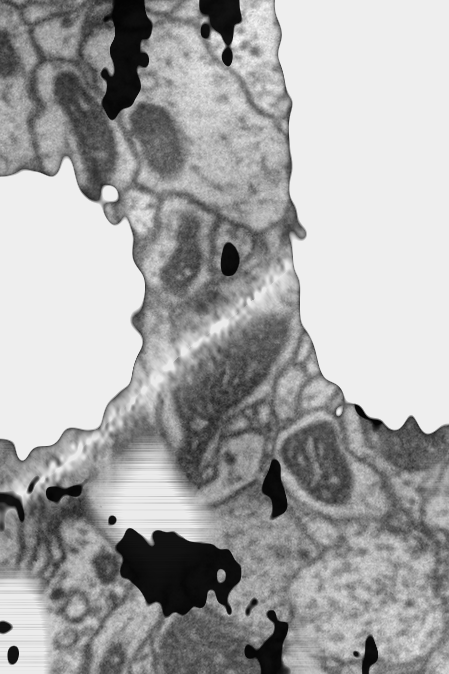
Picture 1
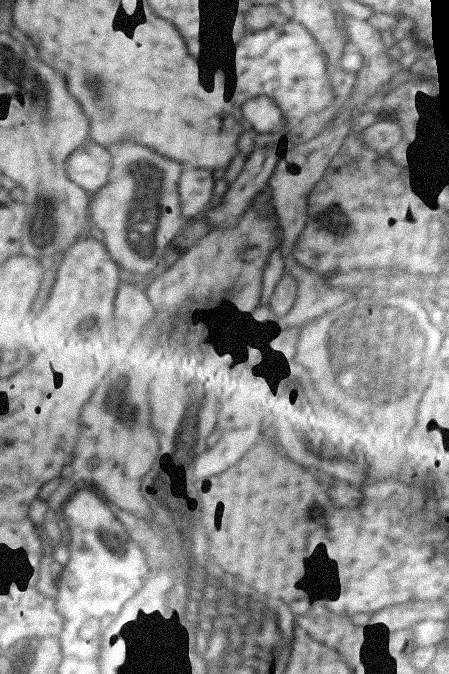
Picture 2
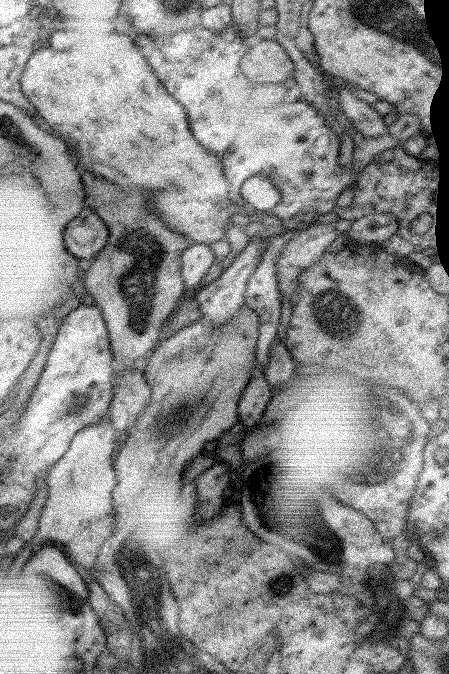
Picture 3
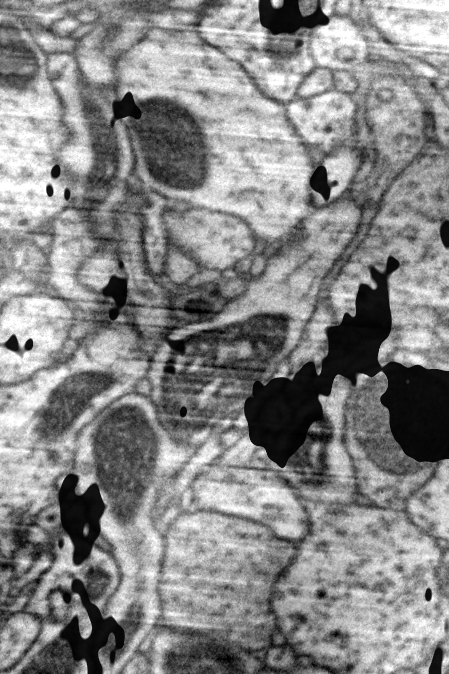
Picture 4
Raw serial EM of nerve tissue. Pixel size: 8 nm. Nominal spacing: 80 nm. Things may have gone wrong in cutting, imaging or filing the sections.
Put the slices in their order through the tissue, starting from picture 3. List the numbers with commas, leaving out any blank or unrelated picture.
3, 2, 1, 4

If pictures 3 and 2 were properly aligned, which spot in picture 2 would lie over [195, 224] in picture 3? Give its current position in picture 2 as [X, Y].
[196, 146]

